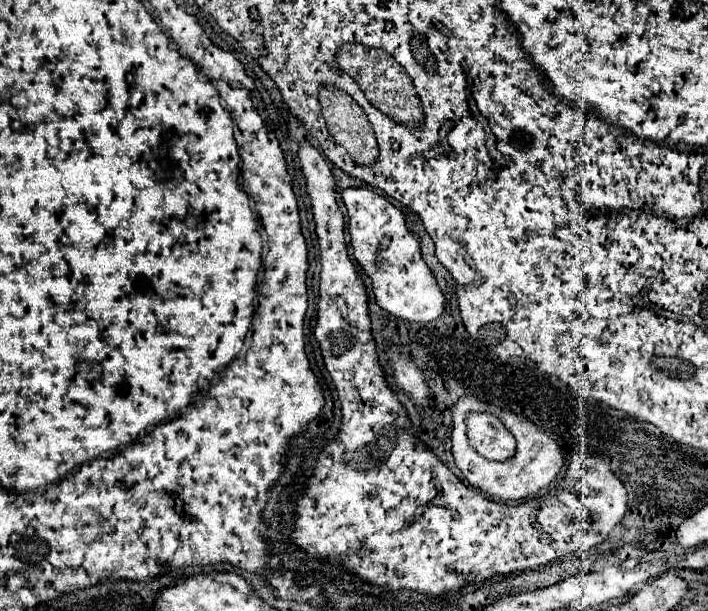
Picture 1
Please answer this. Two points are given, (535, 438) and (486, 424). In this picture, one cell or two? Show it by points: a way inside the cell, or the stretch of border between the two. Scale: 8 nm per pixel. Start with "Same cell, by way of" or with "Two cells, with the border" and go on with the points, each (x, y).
Two cells, with the border (506, 459), (514, 455), (516, 441), (510, 430), (505, 429), (501, 420), (488, 413), (469, 413), (466, 418)

